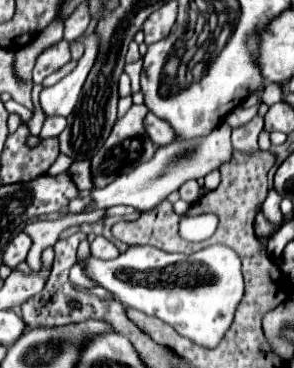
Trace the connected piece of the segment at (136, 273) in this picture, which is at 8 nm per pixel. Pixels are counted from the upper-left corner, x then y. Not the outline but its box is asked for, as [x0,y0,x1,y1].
[84,245,244,349]

